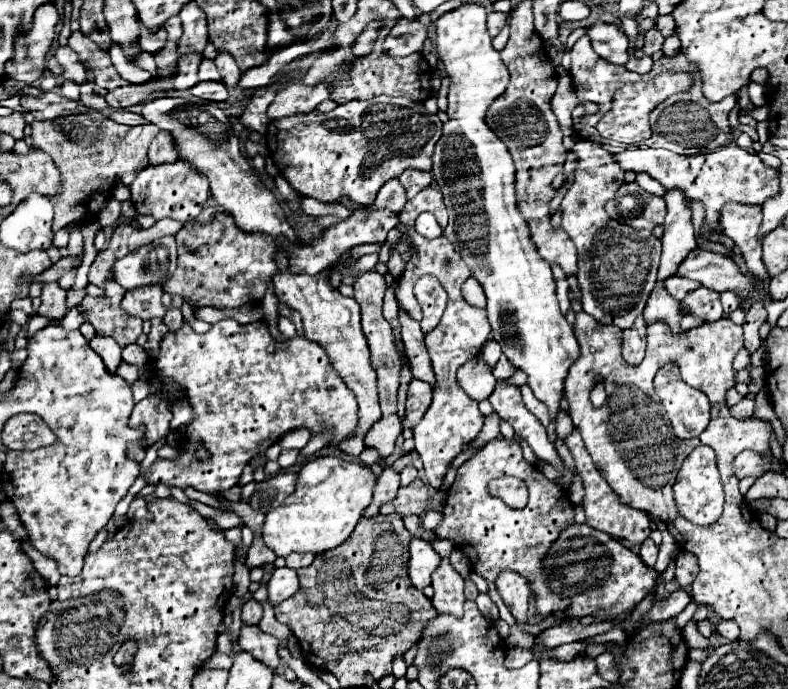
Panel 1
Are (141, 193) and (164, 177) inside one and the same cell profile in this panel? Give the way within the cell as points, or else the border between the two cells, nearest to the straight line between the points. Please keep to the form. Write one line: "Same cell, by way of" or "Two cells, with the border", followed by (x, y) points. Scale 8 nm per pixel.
Same cell, by way of (161, 187)

